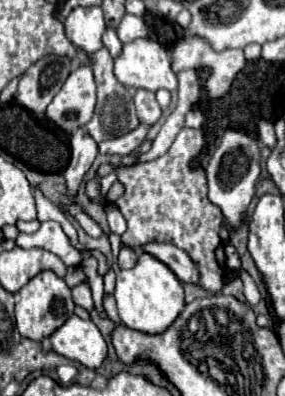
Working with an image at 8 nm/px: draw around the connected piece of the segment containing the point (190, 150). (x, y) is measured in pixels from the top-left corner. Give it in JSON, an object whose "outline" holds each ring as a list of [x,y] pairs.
{"outline":[[[183,128],[167,154],[151,160],[139,162],[133,166],[99,166],[95,178],[85,184],[85,194],[91,202],[105,204],[101,196],[101,178],[115,172],[117,180],[123,184],[125,192],[115,200],[115,206],[127,220],[127,232],[123,234],[123,242],[131,244],[137,250],[139,244],[147,242],[169,242],[177,248],[185,250],[189,258],[197,264],[201,286],[207,292],[219,292],[223,288],[225,274],[225,252],[223,242],[219,238],[219,228],[223,226],[221,210],[209,202],[207,198],[207,180],[205,170],[193,170],[193,160],[199,156],[205,144],[203,132],[195,128]]]}

